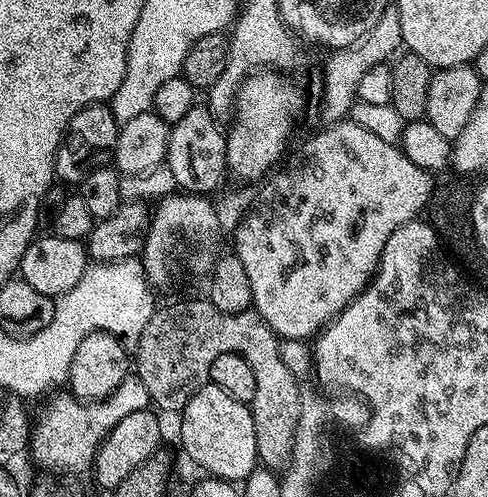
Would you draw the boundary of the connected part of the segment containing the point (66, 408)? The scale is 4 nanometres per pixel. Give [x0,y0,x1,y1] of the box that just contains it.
[32,391,129,475]

